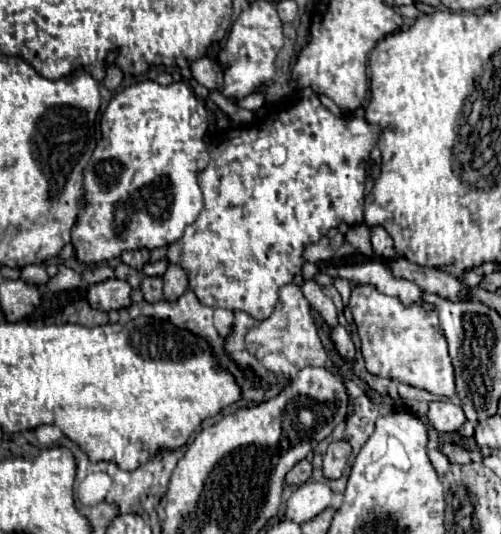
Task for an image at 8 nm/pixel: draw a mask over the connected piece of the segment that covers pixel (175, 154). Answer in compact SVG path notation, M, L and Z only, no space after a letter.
M144 81L114 95L102 115L102 139L84 167L84 191L88 205L82 207L80 223L72 229L76 257L82 263L92 265L108 261L130 249L166 247L180 239L184 229L196 221L196 215L202 209L198 173L202 173L208 165L206 109L204 101L190 91L187 83L162 87L156 81Z

